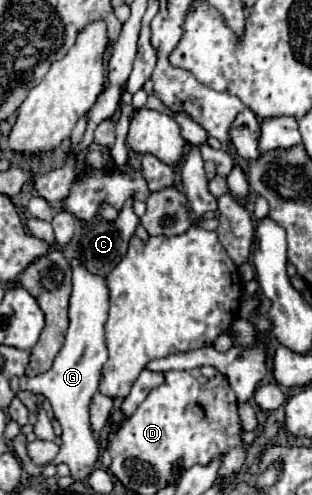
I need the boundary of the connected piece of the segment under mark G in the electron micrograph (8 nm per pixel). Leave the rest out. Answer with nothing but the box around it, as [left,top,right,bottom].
[21,259,109,479]

